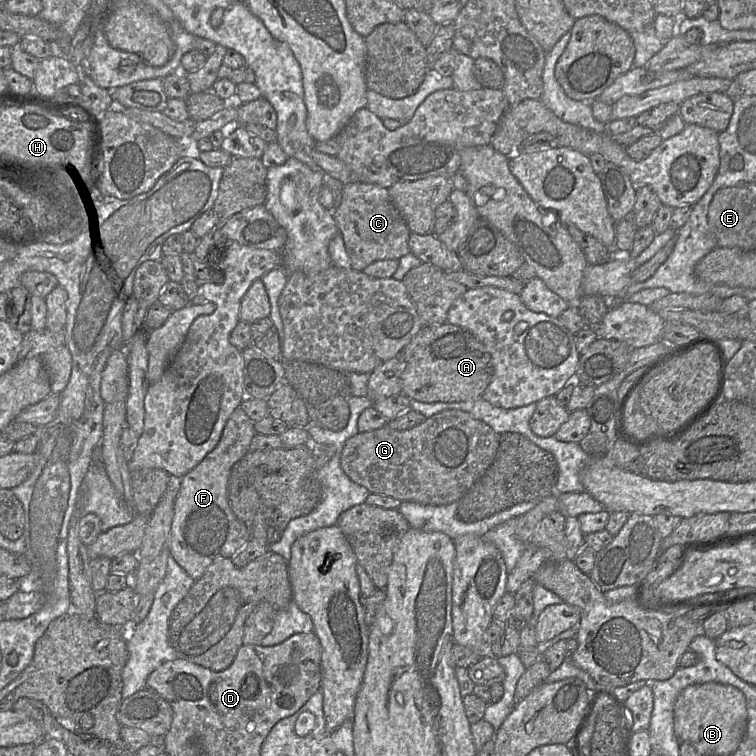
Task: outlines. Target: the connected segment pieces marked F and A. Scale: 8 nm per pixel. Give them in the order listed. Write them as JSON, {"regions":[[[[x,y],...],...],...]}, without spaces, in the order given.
{"regions":[[[[239,406],[231,414],[223,429],[217,446],[178,482],[178,494],[174,502],[174,515],[169,537],[170,555],[194,580],[199,579],[217,559],[231,559],[250,540],[245,524],[232,512],[228,501],[228,482],[235,463],[249,451],[253,437],[257,434],[255,422]]],[[[448,322],[424,325],[399,355],[401,393],[410,400],[435,403],[478,399],[492,378],[487,347],[471,331]]]]}

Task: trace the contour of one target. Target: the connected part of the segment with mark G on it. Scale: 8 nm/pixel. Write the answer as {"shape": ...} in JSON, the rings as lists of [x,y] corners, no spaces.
{"shape":[[[444,410],[406,430],[384,427],[358,432],[340,452],[340,465],[354,483],[397,500],[442,506],[459,502],[493,463],[500,434],[461,410]]]}

